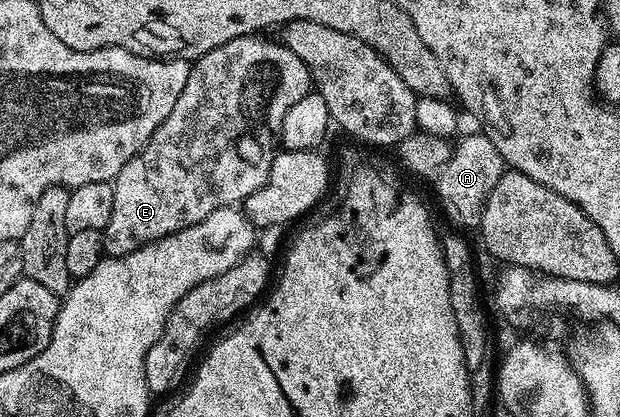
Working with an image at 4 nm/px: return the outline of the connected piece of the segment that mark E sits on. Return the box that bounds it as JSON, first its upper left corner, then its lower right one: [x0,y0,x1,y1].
[101,35,313,256]

